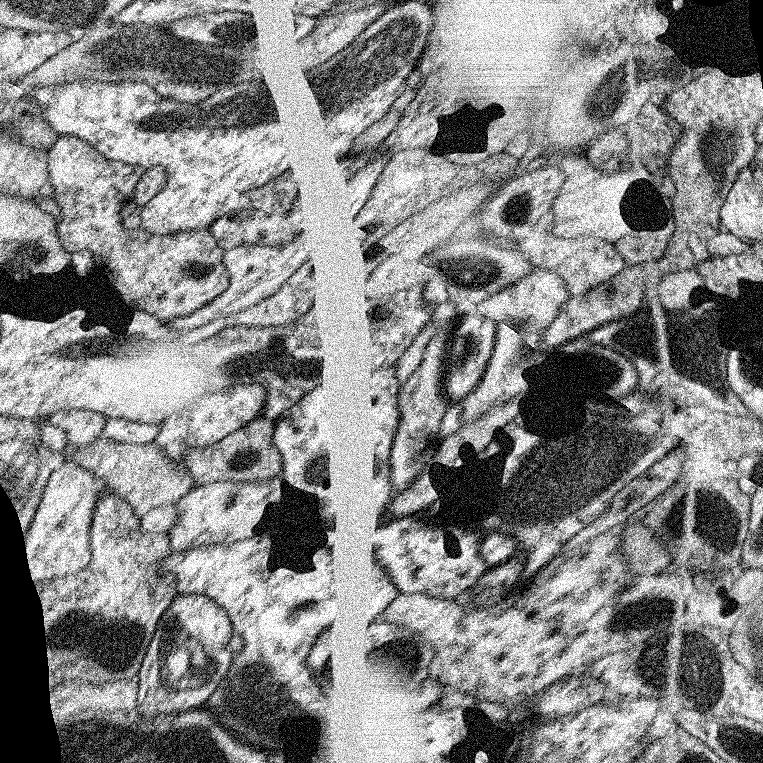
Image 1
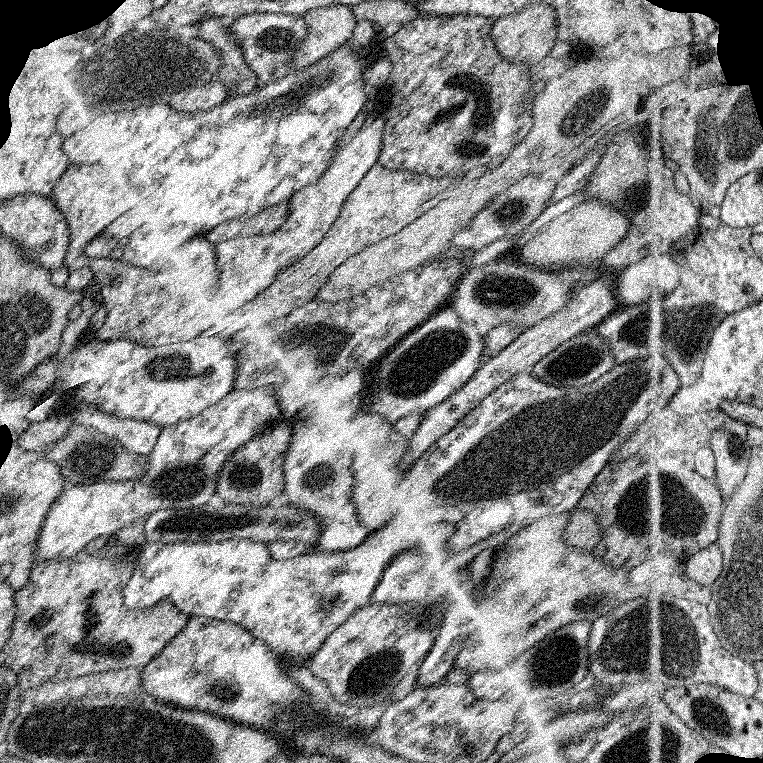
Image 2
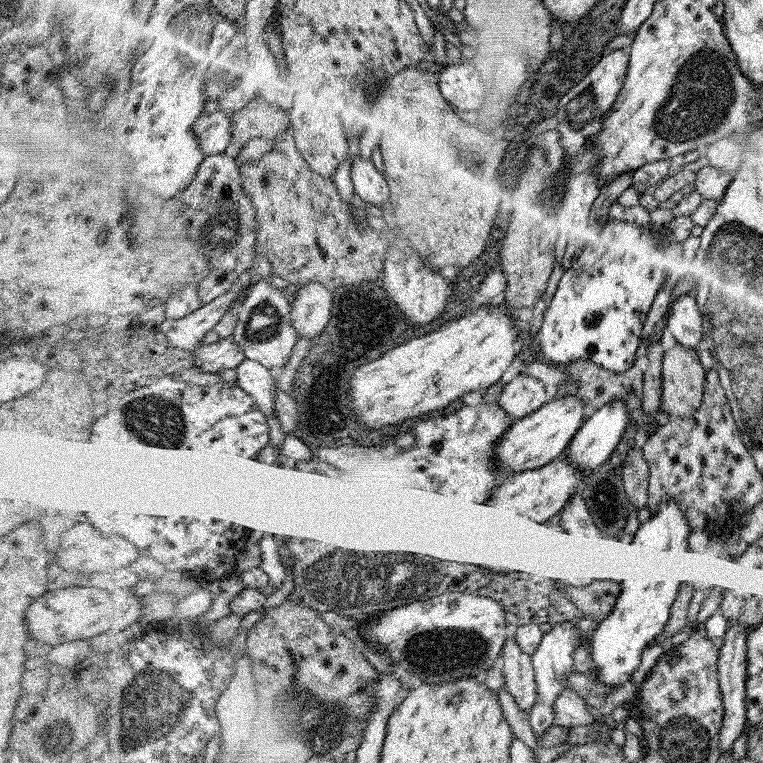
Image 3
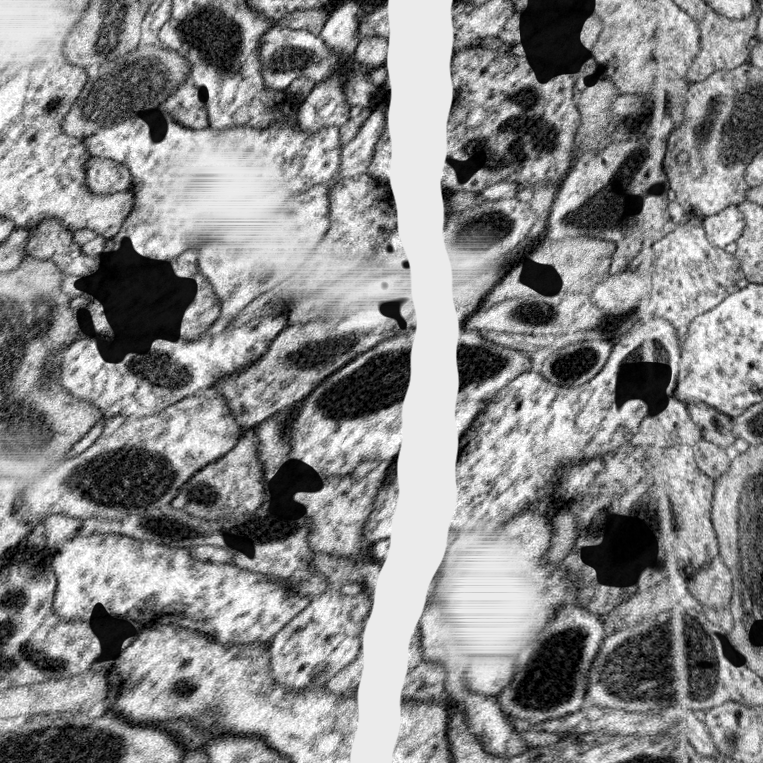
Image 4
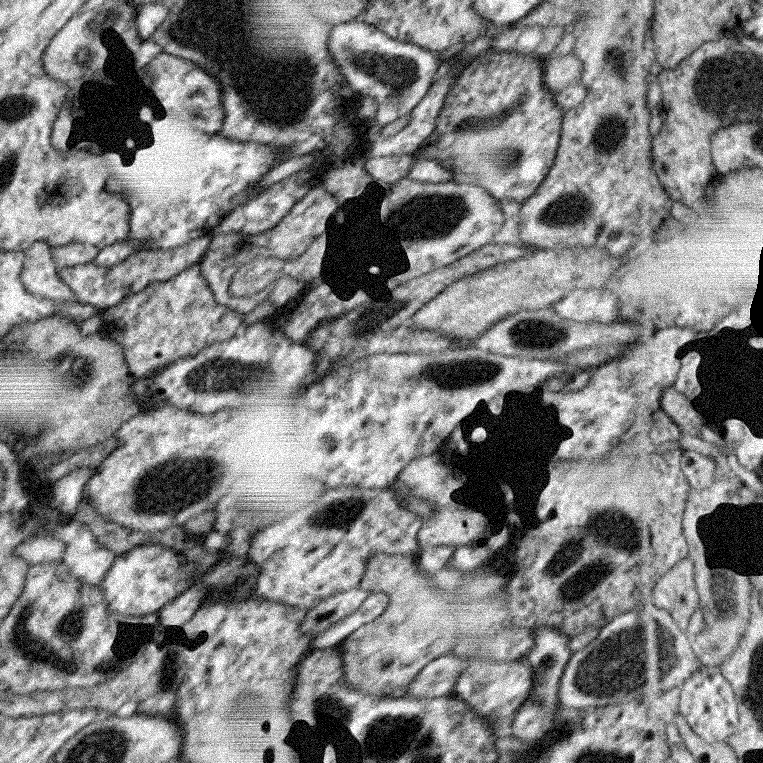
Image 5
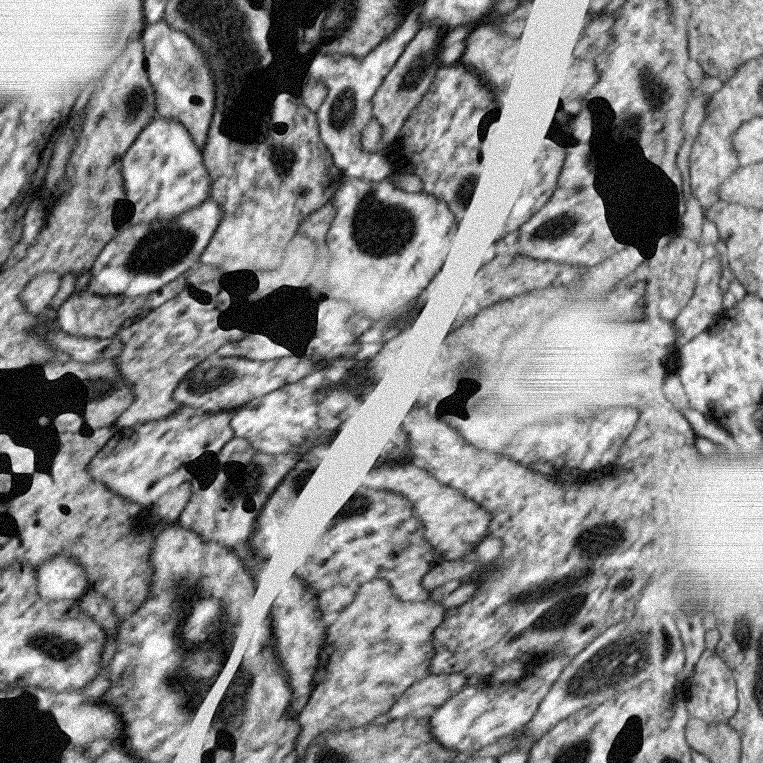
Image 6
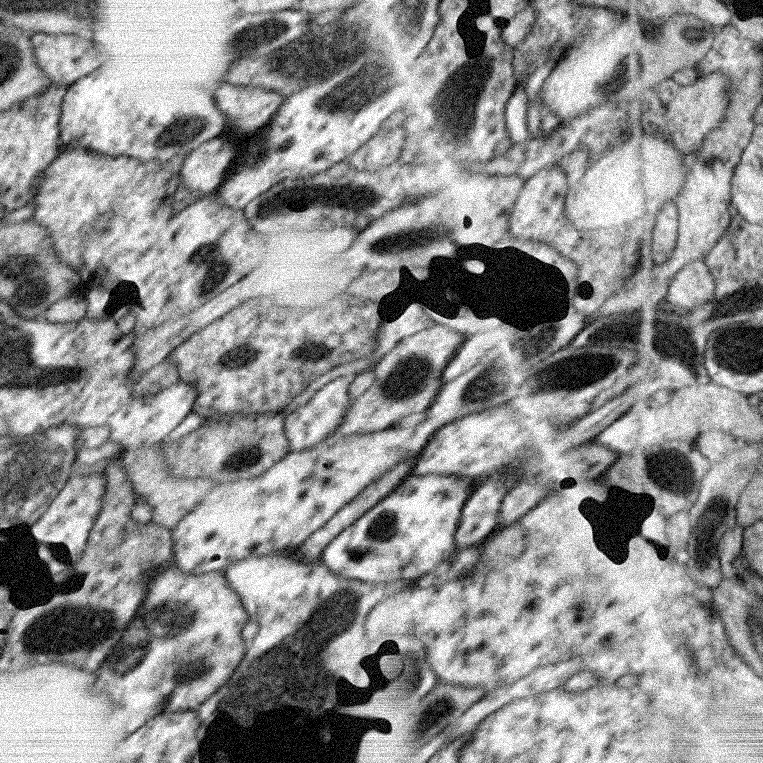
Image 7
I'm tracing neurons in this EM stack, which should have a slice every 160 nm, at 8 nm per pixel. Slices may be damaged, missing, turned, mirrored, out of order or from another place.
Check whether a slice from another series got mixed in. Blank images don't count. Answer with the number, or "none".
3

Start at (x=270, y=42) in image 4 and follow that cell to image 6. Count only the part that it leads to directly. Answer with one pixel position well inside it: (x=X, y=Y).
(x=350, y=83)

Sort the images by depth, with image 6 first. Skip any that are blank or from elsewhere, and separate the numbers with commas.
6, 5, 4, 2, 1, 7

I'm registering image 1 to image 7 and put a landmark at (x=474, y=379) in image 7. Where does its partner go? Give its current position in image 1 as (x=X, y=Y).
(x=502, y=367)

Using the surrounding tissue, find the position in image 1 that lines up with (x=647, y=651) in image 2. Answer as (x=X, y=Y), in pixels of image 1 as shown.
(x=663, y=677)

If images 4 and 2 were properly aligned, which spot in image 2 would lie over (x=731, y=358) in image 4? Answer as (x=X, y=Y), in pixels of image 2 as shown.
(x=744, y=362)

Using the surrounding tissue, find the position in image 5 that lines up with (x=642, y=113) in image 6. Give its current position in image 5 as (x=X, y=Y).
(x=612, y=107)

